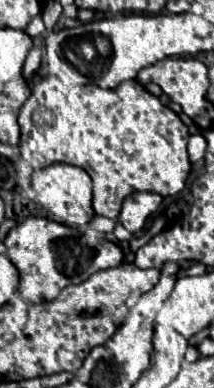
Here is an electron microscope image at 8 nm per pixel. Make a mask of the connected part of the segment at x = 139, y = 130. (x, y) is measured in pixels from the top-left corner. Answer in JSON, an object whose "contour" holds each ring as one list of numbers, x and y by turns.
{"contour":[[47,76,33,84,31,96,19,112,21,126,21,158,35,170,57,162,83,168,93,180,93,208,95,214,117,220,121,204,133,192,157,192,161,196,179,194,189,178,191,160,187,154,189,130,181,118,161,100,145,90,137,80,129,80,115,90,103,90,93,84,79,88,65,88,55,76]]}

